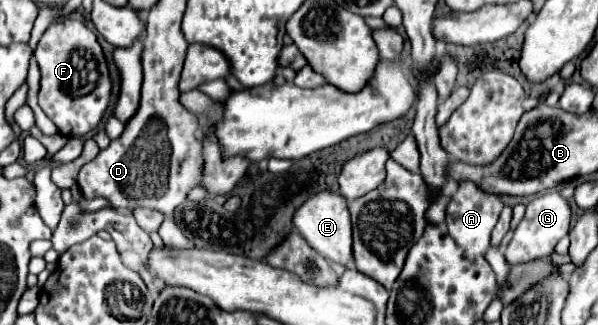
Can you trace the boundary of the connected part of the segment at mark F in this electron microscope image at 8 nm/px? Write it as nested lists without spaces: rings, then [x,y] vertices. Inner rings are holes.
[[[58,20],[40,38],[34,50],[34,58],[42,74],[38,98],[40,108],[58,126],[62,136],[86,136],[100,122],[108,106],[112,88],[106,60],[96,34],[80,20]]]

